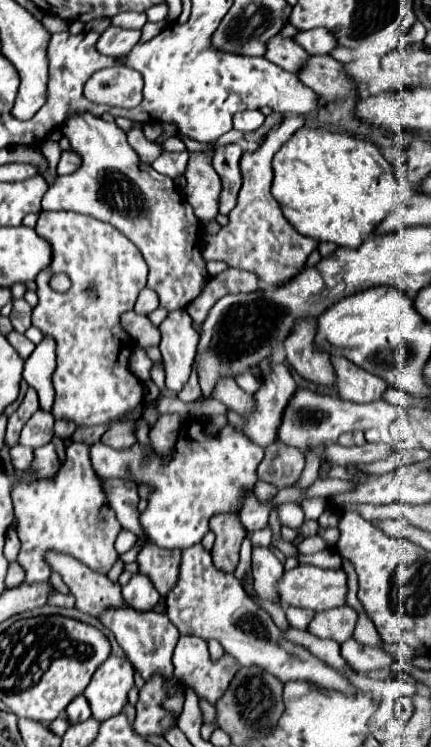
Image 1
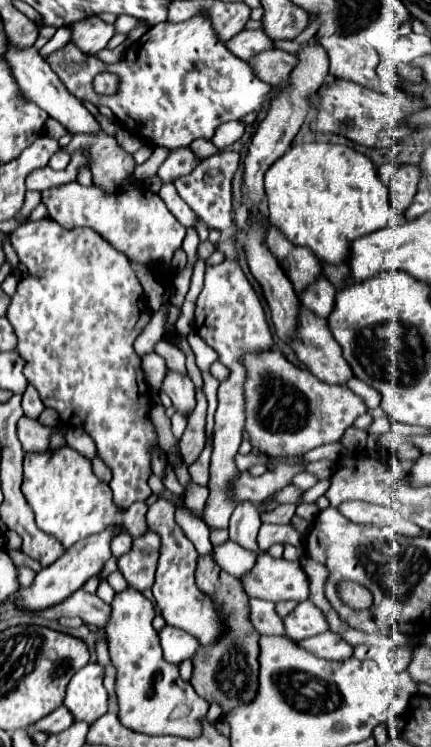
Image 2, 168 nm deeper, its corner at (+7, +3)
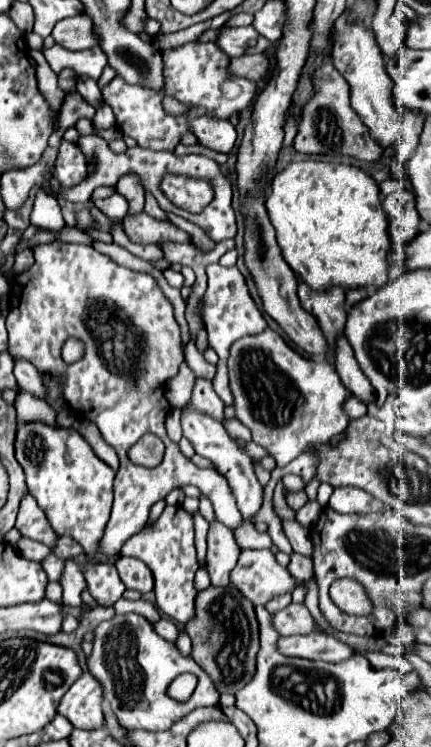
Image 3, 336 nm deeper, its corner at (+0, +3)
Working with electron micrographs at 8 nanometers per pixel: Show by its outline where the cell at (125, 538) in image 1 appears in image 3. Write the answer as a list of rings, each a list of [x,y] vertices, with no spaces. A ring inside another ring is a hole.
[[[165,506],[163,514],[153,524],[147,524],[123,544],[121,556],[139,558],[151,568],[155,578],[155,604],[161,612],[181,624],[193,616],[197,596],[197,590],[193,588],[193,576],[199,566],[193,544],[193,518],[183,510],[183,506]]]

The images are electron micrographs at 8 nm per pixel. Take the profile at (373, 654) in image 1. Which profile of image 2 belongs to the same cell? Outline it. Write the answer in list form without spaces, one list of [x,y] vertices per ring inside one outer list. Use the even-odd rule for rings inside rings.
[[[324,632],[320,636],[300,640],[298,644],[300,644],[300,648],[304,648],[324,660],[348,660],[354,656],[354,648],[336,632]]]

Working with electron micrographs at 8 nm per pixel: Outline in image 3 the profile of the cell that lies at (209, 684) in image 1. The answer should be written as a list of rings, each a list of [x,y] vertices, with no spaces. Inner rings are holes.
[[[161,616],[161,620],[153,622],[153,630],[155,630],[161,638],[165,638],[165,640],[169,640],[169,642],[175,642],[175,640],[177,640],[177,634],[179,634],[177,626],[175,626],[167,616]]]

